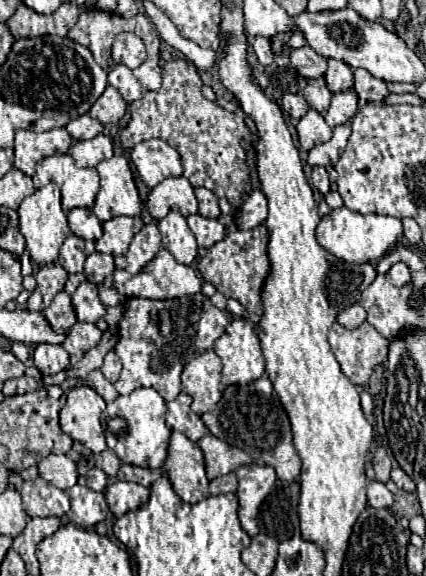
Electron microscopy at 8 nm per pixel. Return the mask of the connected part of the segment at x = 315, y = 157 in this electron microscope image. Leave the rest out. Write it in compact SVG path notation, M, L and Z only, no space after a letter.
M350 124L336 126L334 136L328 142L318 144L308 152L308 164L310 166L332 166L332 164L336 164L336 160L340 158L340 154L346 148L348 136L350 136Z

